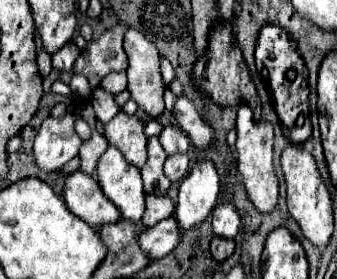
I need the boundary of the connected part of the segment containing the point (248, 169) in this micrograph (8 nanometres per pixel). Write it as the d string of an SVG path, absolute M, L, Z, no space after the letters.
M241 106L237 110L237 172L241 174L243 186L247 190L253 206L269 214L277 206L277 176L273 172L273 128L269 122L253 122L253 114L249 106Z

